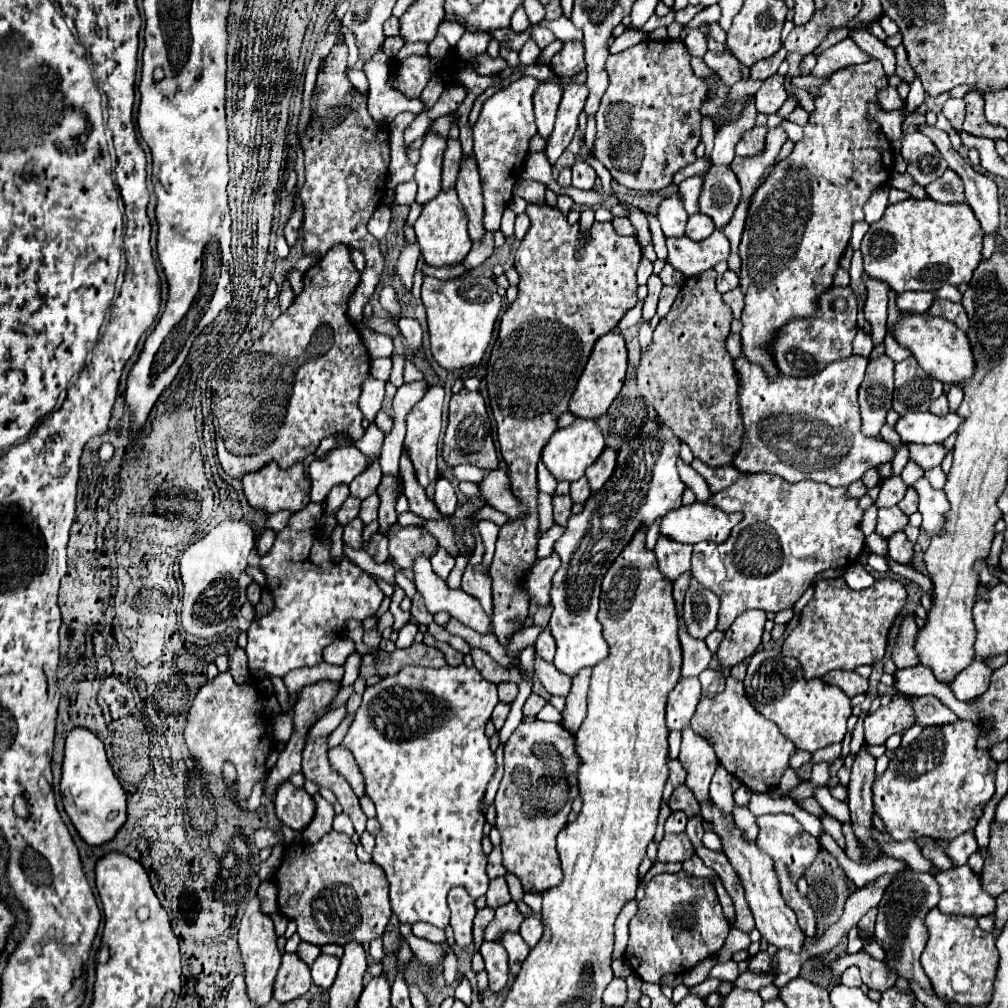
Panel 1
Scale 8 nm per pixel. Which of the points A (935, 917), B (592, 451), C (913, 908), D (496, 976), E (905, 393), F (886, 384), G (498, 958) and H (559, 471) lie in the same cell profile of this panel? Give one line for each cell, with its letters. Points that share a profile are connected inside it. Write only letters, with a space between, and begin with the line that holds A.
A
B H
C
D G
E
F

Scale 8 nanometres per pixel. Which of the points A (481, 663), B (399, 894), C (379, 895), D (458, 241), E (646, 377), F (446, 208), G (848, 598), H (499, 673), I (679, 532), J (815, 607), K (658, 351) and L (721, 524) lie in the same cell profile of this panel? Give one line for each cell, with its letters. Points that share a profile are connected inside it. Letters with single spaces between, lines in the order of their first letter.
A H
B
C
D F
E K
G J
I L

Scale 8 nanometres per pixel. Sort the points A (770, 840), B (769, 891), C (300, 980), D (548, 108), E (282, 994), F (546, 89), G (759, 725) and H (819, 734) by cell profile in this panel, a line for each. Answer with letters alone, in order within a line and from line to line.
A
B
C E
D F
G
H

